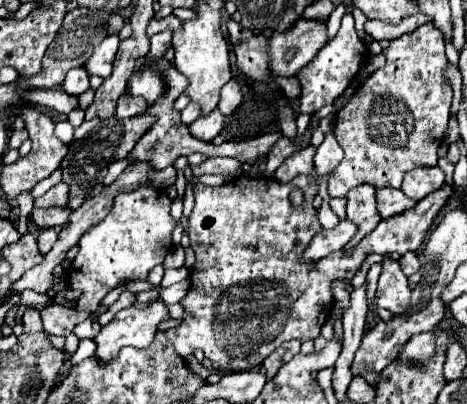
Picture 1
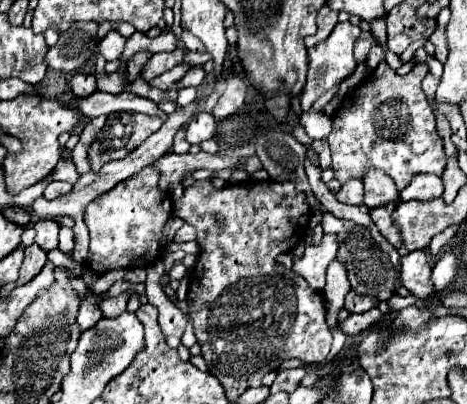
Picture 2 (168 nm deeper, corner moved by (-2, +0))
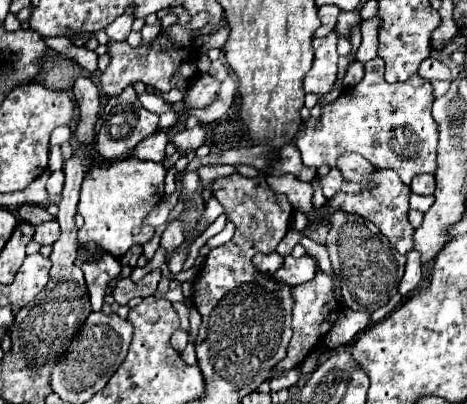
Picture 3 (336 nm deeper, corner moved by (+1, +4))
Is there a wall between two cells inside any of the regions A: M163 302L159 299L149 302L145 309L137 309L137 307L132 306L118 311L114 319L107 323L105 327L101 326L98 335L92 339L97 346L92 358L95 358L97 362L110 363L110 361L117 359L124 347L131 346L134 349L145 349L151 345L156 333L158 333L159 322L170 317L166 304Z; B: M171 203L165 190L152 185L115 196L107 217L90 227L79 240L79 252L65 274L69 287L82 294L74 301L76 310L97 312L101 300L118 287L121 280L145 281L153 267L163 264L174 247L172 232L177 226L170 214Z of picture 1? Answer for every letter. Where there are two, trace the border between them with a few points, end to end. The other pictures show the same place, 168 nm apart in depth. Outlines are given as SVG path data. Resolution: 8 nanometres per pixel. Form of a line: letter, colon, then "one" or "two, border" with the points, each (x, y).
A: one
B: one

